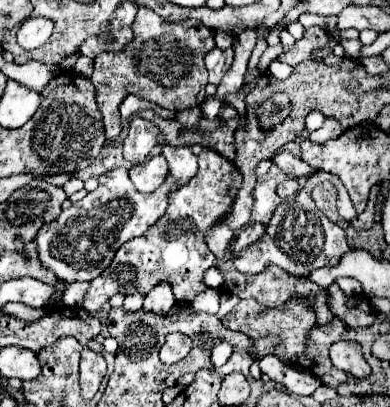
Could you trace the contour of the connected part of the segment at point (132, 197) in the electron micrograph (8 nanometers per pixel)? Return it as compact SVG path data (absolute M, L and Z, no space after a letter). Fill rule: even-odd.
M165 146L162 155L169 162L169 176L159 190L143 194L133 188L133 182L129 180L129 174L125 170L111 170L99 176L99 186L95 188L95 192L89 192L69 210L63 210L55 222L45 224L35 238L43 266L47 266L47 270L51 272L71 272L71 282L91 282L93 278L97 278L109 266L121 244L135 236L141 236L153 222L163 216L167 208L167 194L195 176L197 156L189 146Z

